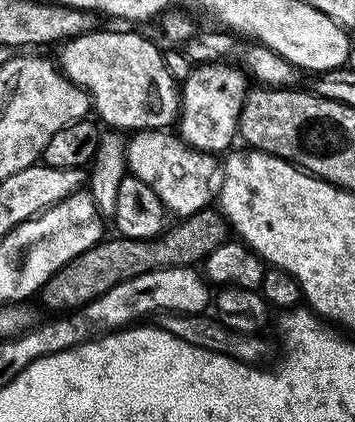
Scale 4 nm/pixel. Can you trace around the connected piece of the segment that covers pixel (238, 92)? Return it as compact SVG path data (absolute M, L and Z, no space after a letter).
M230 62L200 64L191 67L186 80L180 84L180 103L176 121L177 135L184 143L201 152L226 154L231 151L234 136L239 135L238 119L246 101L248 77Z

